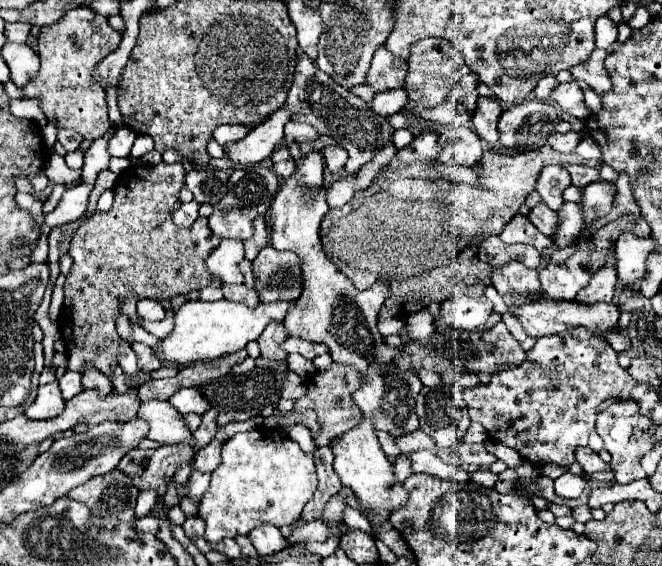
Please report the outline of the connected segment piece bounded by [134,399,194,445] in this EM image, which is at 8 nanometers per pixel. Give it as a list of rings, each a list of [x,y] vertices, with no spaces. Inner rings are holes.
[[[154,399],[146,401],[140,405],[134,417],[148,421],[150,429],[146,437],[158,441],[160,445],[180,443],[180,441],[194,445],[192,433],[184,425],[182,415],[168,401],[154,401]]]

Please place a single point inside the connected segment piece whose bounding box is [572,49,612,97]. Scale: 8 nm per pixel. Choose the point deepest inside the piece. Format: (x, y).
(594, 74)

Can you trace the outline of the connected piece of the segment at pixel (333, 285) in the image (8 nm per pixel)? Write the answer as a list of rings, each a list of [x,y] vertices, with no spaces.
[[[312,151],[310,155],[298,161],[296,171],[280,185],[280,191],[276,193],[270,207],[272,247],[294,251],[300,257],[304,273],[302,295],[288,311],[284,327],[290,337],[300,337],[312,343],[324,343],[336,363],[356,367],[360,371],[362,385],[358,391],[352,393],[354,403],[366,415],[372,415],[378,431],[386,431],[392,437],[400,437],[418,429],[416,397],[420,395],[422,383],[412,371],[398,373],[394,359],[400,355],[400,349],[388,347],[384,337],[378,333],[376,319],[382,303],[390,295],[388,287],[376,281],[370,289],[358,291],[322,251],[318,231],[320,221],[328,211],[322,173],[324,155],[322,151]]]

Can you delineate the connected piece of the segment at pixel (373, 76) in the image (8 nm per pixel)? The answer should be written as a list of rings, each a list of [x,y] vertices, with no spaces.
[[[380,45],[374,53],[366,83],[372,85],[376,91],[404,89],[407,73],[408,63],[406,63],[406,59],[392,55],[386,45]]]

